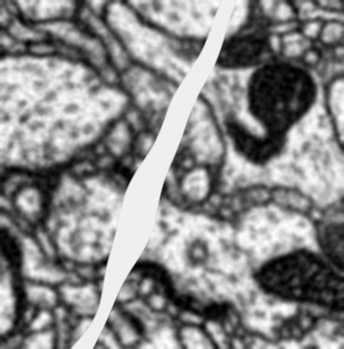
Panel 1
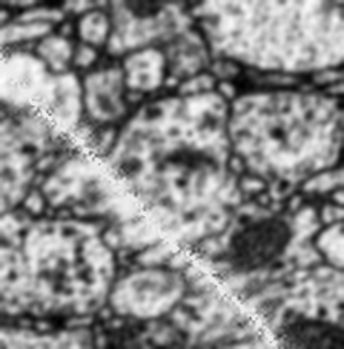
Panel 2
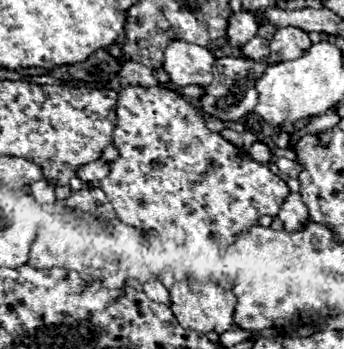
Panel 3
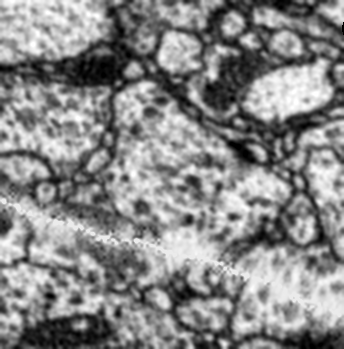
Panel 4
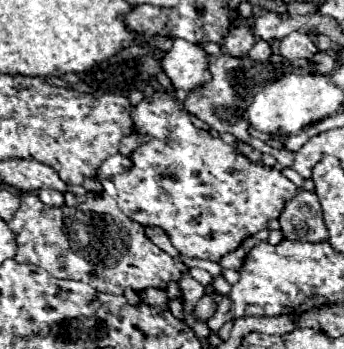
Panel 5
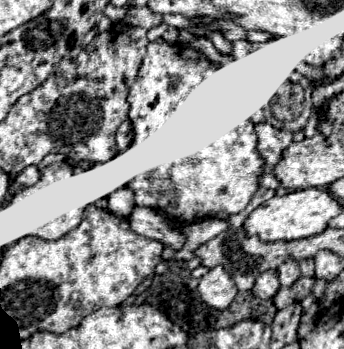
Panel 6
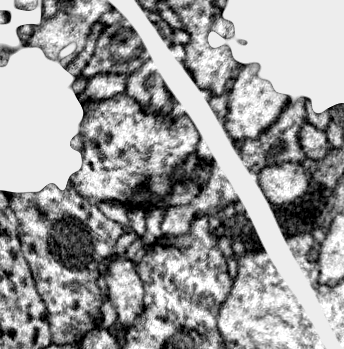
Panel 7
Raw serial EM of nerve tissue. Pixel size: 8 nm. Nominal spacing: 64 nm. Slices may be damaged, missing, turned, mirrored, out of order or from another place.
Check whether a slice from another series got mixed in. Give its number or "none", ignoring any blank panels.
1

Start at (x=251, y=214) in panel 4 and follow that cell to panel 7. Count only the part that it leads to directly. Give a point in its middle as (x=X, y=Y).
(x=112, y=155)

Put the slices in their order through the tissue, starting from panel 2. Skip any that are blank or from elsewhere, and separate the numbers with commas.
2, 3, 4, 5, 6, 7

